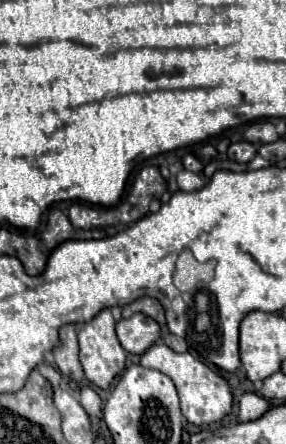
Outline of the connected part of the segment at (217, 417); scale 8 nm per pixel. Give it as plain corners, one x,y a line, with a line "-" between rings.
155,343
151,349
147,349
141,355
141,365
147,369
155,369
165,373
177,387
179,399
181,399
181,411
185,419
193,425
209,425
221,421
225,415
231,413
233,407
233,393
229,383
209,365
193,357
191,353
175,353
165,343

